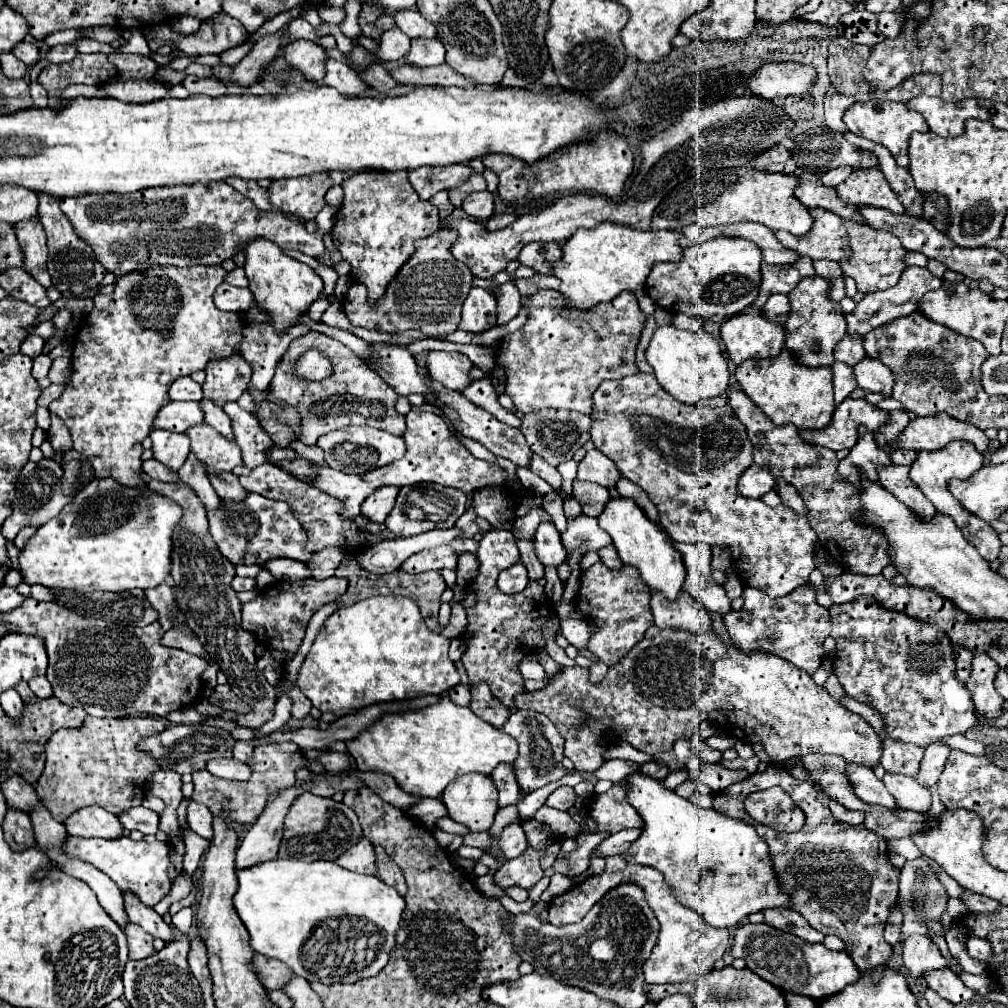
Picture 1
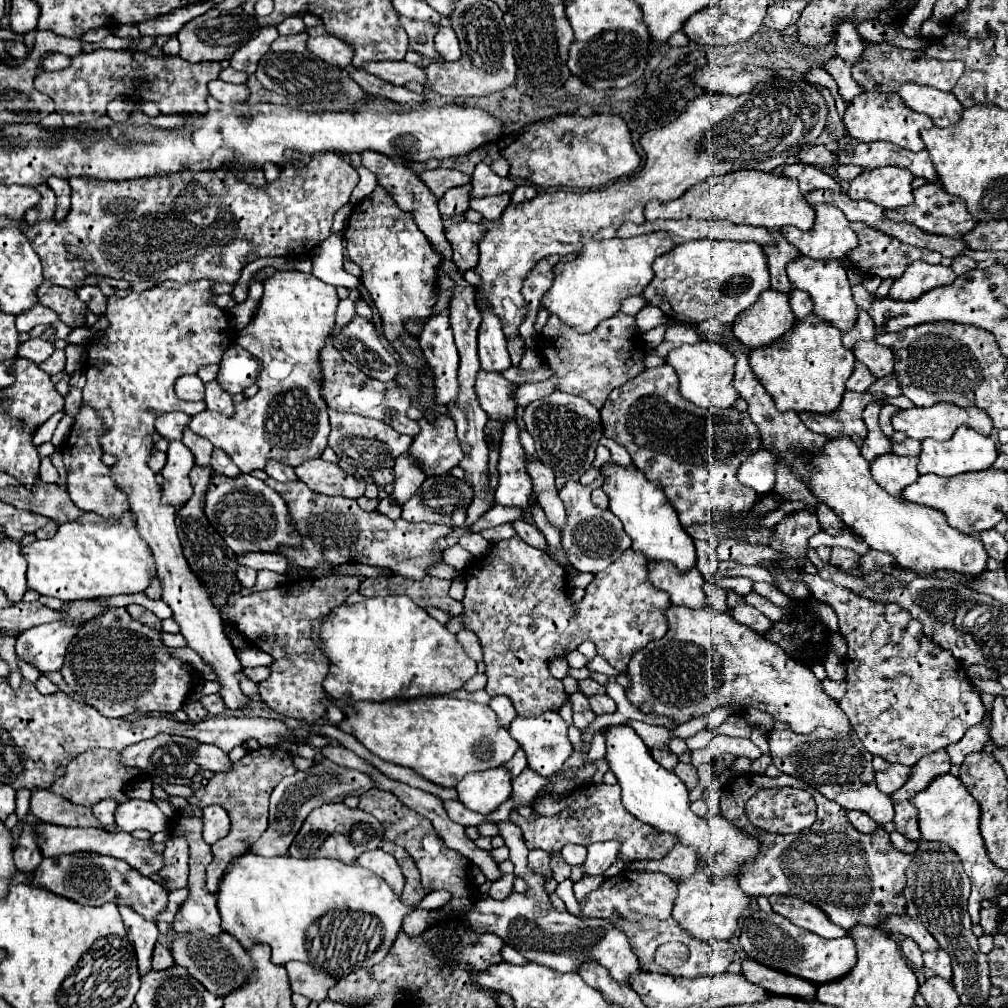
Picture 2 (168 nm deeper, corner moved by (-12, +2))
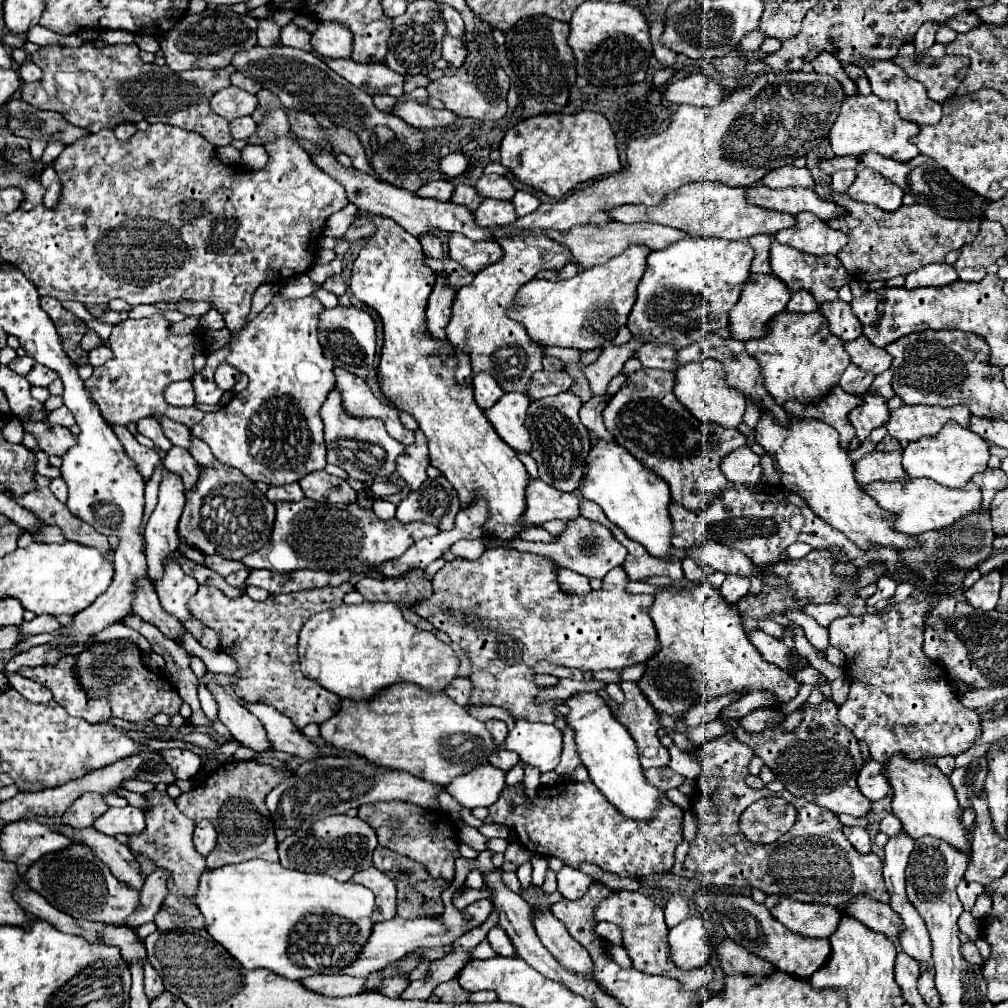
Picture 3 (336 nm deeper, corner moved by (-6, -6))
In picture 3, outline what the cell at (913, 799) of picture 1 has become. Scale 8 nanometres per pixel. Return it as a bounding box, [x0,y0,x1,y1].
[857,760,891,802]

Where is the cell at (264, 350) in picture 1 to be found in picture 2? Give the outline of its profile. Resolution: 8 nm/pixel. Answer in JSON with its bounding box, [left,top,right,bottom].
[335,298,355,330]

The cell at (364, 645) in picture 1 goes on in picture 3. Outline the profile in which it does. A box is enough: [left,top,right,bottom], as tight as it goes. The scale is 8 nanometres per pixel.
[298,602,459,702]

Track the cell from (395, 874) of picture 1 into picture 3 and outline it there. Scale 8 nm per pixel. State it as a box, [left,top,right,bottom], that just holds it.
[373,846,449,920]

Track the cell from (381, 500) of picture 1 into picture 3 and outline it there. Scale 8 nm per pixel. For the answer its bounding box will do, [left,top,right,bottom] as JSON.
[397,430,429,492]

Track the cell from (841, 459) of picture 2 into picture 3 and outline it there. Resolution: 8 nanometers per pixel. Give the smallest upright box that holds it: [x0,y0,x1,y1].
[755,412,921,550]

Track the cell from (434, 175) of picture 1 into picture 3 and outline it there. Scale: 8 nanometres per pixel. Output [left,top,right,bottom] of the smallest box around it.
[415,180,455,202]

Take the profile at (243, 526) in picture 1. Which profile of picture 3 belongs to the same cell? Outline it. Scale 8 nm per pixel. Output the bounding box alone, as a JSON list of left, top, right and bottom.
[179,462,275,560]

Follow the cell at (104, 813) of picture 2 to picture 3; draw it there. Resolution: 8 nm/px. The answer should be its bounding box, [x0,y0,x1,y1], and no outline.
[63,794,109,828]

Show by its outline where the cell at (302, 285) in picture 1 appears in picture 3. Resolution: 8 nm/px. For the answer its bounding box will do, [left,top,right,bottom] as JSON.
[191,294,335,486]

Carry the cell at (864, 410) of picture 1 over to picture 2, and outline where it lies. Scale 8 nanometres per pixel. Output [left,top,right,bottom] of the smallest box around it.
[799,390,883,438]

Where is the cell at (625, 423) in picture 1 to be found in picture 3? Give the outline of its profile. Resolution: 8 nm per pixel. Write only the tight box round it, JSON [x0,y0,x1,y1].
[603,368,747,511]

